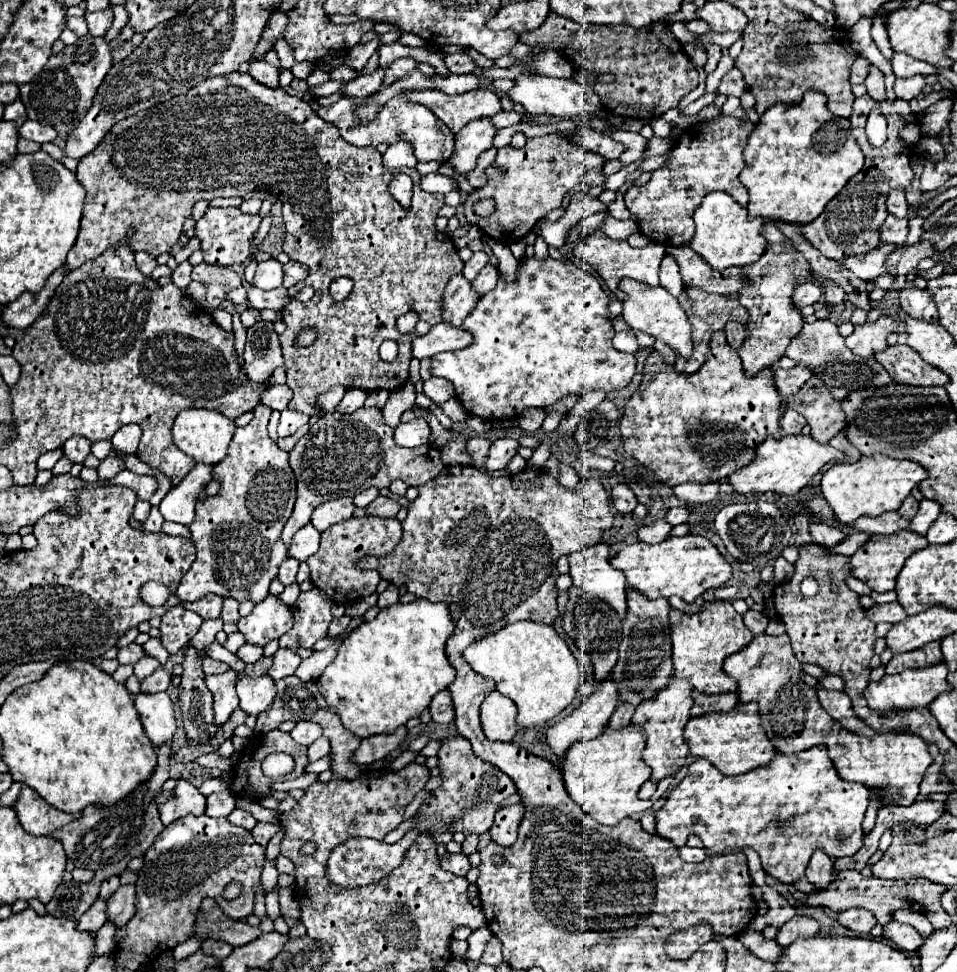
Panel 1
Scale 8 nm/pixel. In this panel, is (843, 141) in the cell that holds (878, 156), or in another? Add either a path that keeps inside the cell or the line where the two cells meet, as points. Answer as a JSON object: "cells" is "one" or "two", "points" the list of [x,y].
{"cells":"two","points":[[834,197],[840,193],[848,184],[848,181],[851,181],[852,177],[855,177],[865,165],[864,154],[852,135],[849,118]]}

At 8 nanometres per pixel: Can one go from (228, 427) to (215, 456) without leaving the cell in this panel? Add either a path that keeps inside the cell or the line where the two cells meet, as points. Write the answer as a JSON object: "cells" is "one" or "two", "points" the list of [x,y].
{"cells":"one","points":[[219,442]]}

